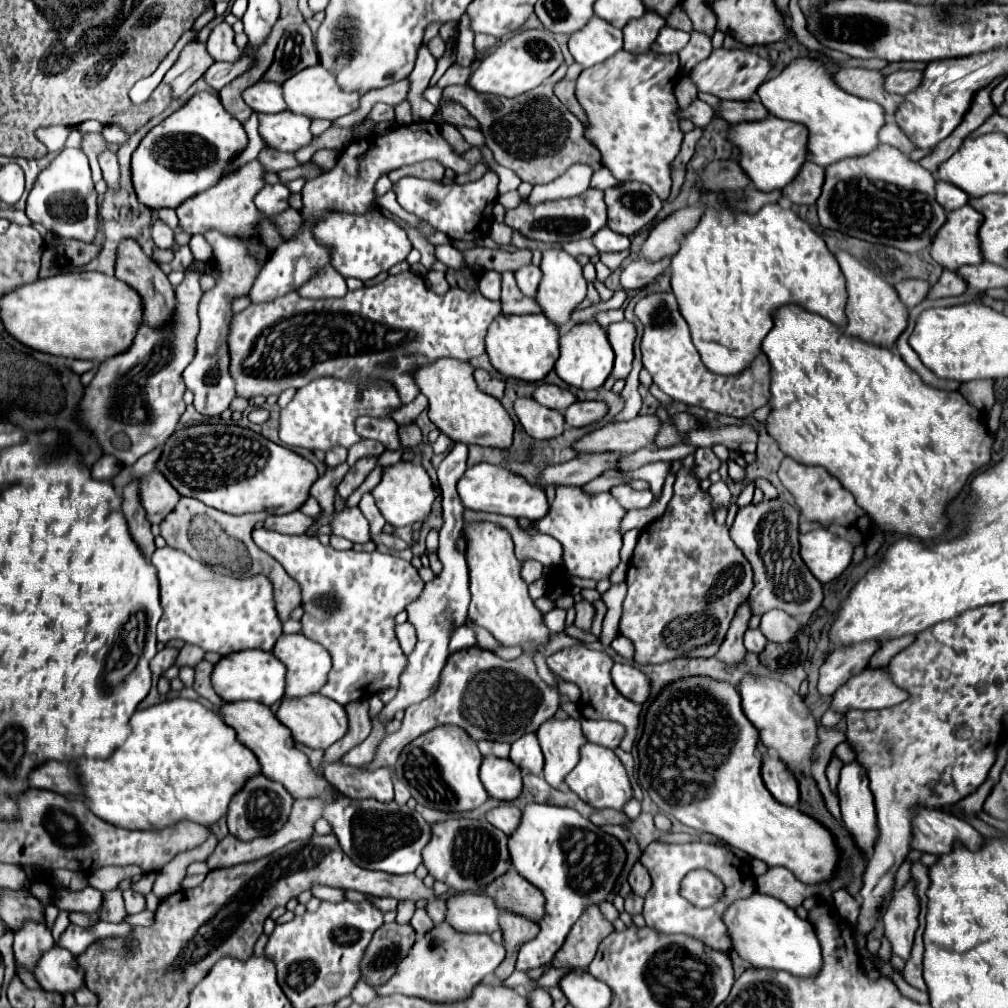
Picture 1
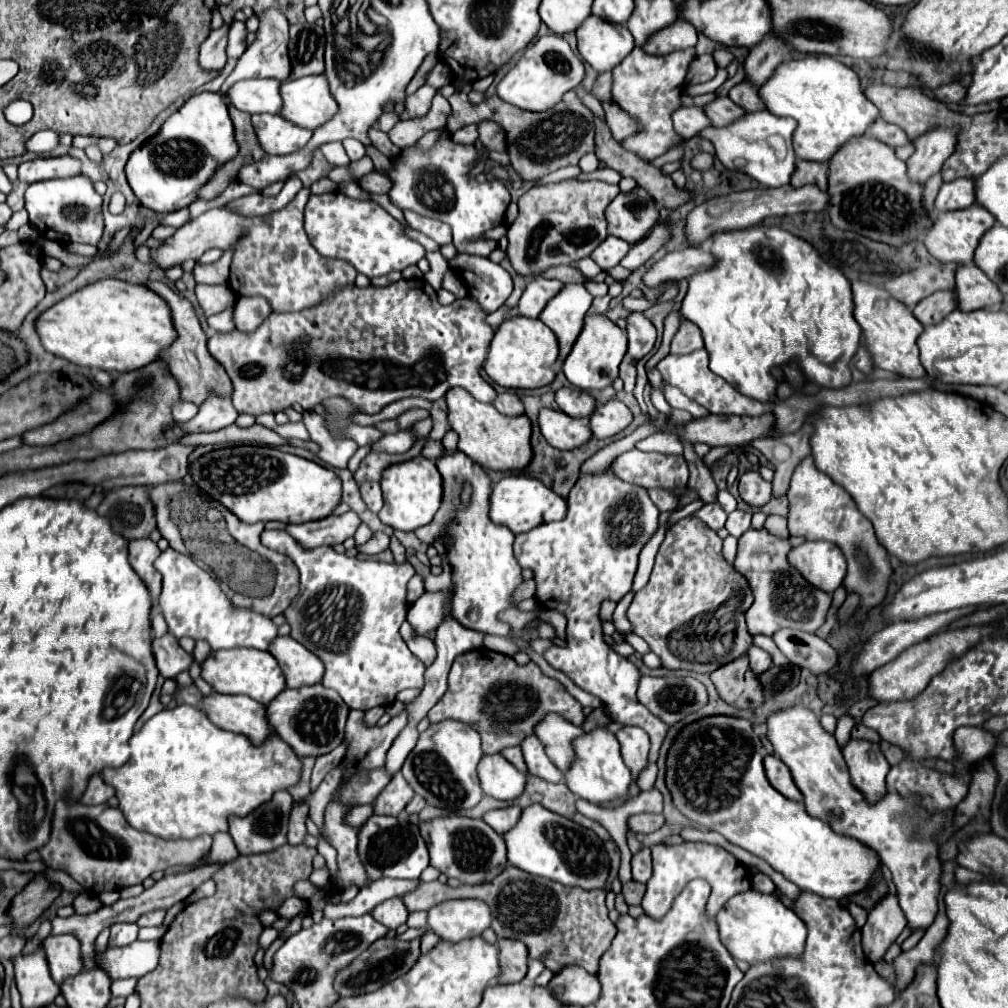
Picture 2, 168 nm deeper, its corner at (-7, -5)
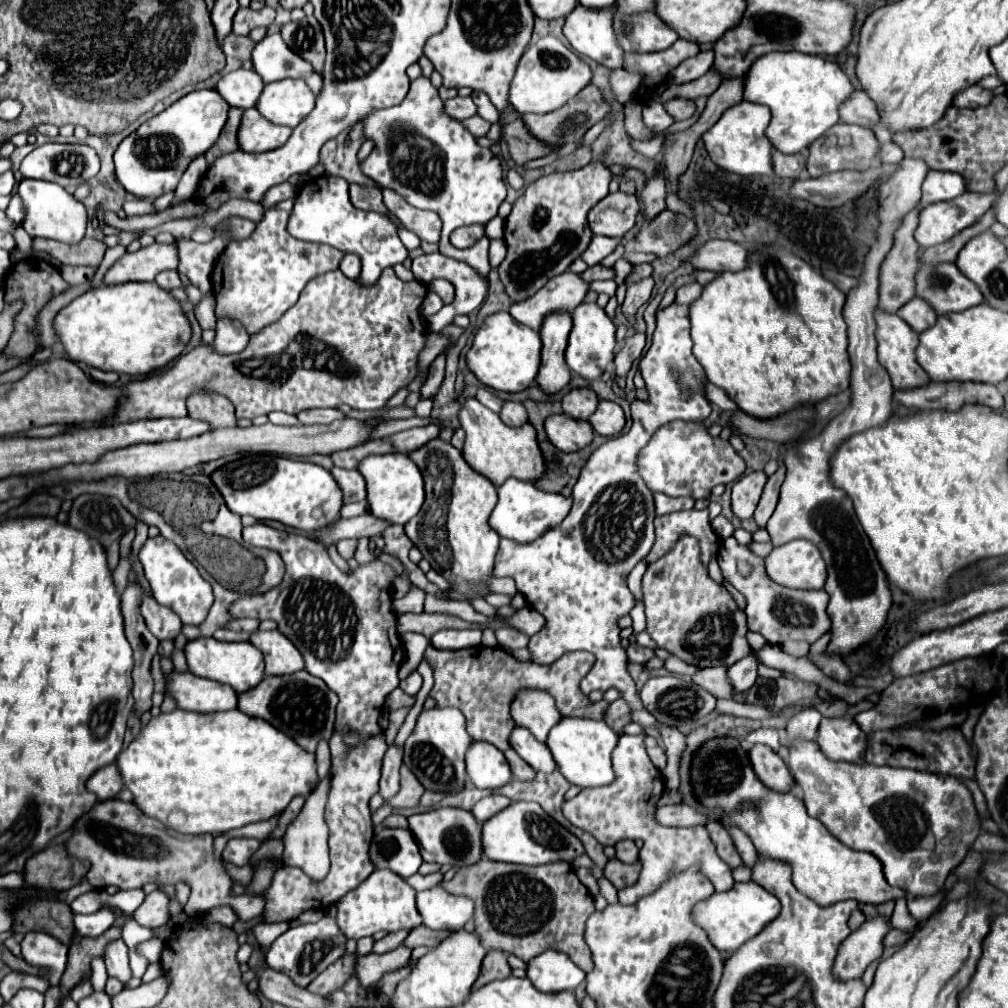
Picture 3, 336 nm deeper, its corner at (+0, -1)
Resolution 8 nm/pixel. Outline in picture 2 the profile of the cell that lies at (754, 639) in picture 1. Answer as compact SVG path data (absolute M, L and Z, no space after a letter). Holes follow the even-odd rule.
M751 646L751 648L747 650L747 654L749 654L749 662L751 662L751 668L755 670L755 674L765 672L765 670L773 664L771 656L769 656L765 650L757 648L757 646Z

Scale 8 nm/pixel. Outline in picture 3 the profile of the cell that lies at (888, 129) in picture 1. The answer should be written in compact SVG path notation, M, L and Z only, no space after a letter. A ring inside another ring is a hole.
M854 90L852 98L848 98L844 106L840 106L840 120L846 124L858 124L858 126L872 128L878 122L876 106L862 90Z

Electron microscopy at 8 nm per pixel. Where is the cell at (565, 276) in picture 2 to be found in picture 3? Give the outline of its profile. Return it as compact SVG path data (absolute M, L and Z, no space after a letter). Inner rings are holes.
M596 264L592 268L588 268L584 274L580 274L586 282L594 282L594 280L614 280L614 268L606 268L602 264Z

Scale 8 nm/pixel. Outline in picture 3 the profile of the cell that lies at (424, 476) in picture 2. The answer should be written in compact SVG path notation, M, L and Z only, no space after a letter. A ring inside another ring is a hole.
M372 454L360 462L358 472L366 480L366 498L376 518L390 520L392 524L406 524L420 512L424 504L424 480L418 466L410 462L406 454Z

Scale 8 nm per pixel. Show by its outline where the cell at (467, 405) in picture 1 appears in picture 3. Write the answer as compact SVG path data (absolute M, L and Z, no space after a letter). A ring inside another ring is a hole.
M468 398L458 414L460 426L466 432L464 460L482 476L486 476L494 486L502 486L508 478L518 478L526 482L538 482L544 476L544 458L536 440L536 430L530 424L520 428L508 428L498 414L482 406L476 398Z

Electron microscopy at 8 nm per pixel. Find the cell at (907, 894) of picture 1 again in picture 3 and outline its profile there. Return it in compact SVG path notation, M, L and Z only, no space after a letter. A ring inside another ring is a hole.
M796 740L790 746L786 764L798 782L808 814L818 818L846 846L872 852L882 862L888 884L908 894L936 894L942 890L948 874L964 860L974 840L980 836L982 828L972 792L956 776L936 776L910 768L832 762L820 752L816 742L808 740Z

